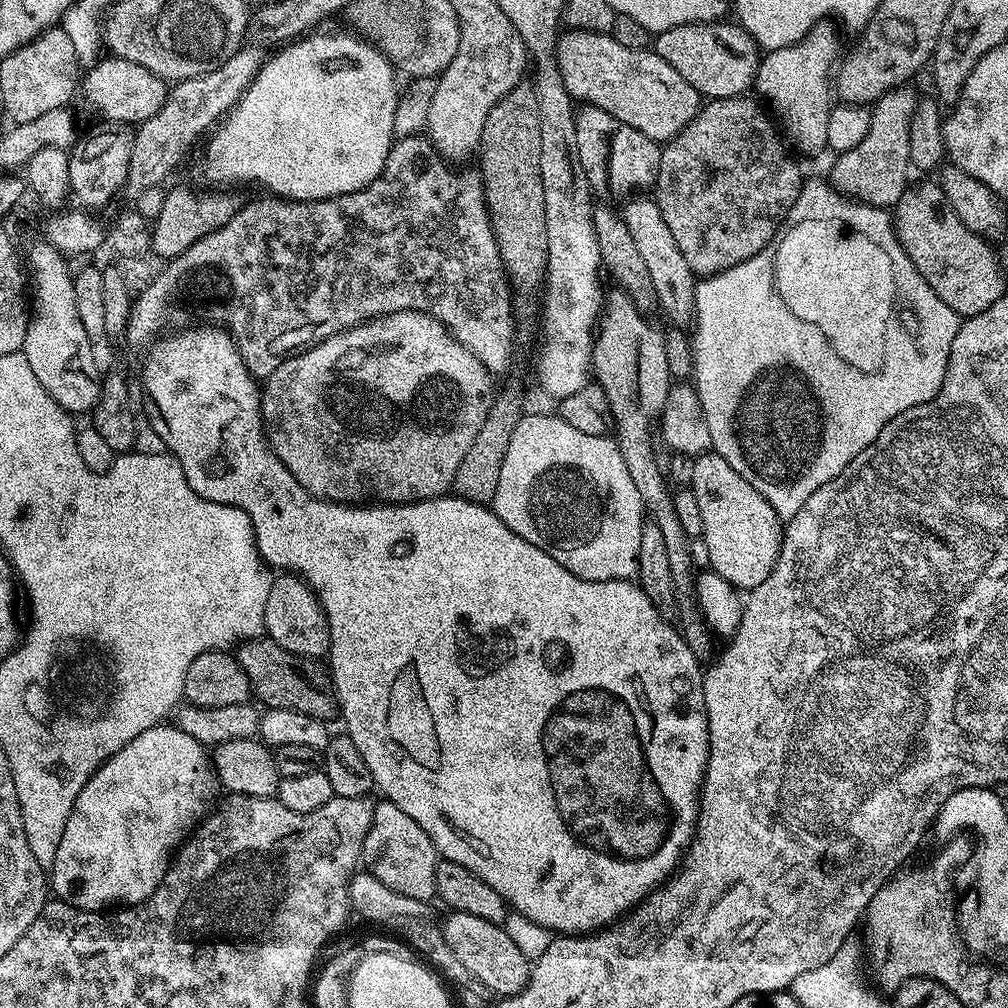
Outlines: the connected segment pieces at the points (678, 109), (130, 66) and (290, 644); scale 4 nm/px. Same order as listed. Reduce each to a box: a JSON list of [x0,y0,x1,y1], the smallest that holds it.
[[556,30,702,142],[82,55,169,126],[264,574,330,658]]

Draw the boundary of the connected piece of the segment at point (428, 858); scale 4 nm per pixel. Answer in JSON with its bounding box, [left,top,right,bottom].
[362,799,437,901]

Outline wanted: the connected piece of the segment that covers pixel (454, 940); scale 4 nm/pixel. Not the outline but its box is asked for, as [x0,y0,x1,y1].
[442,911,530,998]

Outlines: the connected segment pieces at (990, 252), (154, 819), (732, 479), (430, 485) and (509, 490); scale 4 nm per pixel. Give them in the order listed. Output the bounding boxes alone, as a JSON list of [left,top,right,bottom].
[[894,183,1005,318],[50,722,216,912],[690,450,784,590],[260,312,494,506],[491,414,646,580]]

